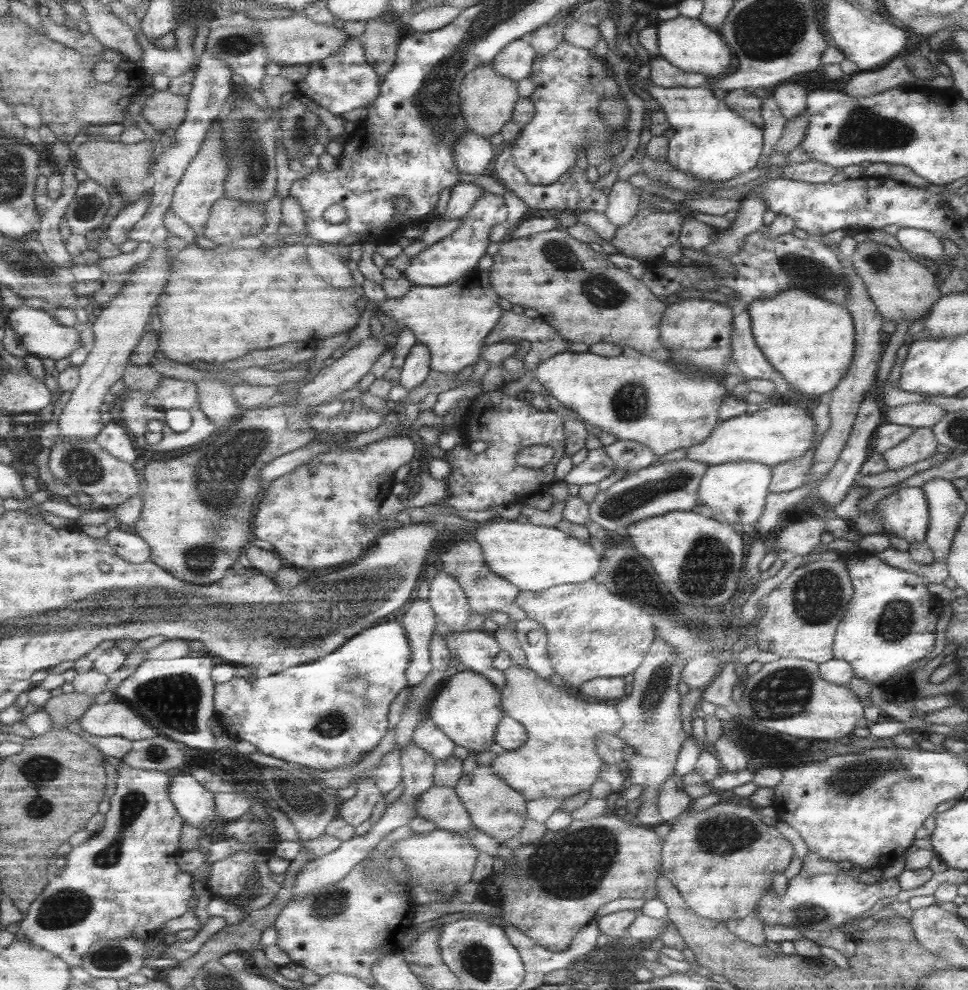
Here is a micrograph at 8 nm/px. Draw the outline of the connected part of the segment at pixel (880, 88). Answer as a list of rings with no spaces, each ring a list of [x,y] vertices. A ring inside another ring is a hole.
[[[906,56],[894,58],[885,67],[875,71],[860,71],[852,76],[842,90],[850,98],[864,98],[885,92],[890,88],[903,87],[908,83],[915,84],[913,76],[906,66]]]

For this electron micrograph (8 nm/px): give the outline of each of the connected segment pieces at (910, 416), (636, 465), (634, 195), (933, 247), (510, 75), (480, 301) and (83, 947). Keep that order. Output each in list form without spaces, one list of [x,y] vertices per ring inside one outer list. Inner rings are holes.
[[[924,401],[910,402],[896,408],[888,408],[886,410],[886,420],[892,424],[921,429],[938,424],[945,413],[941,406]]]
[[[617,440],[605,447],[616,468],[633,473],[656,462],[657,456],[643,444],[631,440]]]
[[[616,180],[608,190],[608,205],[604,216],[618,229],[626,226],[638,213],[642,192],[633,187],[629,180]]]
[[[901,228],[895,237],[908,253],[933,260],[937,265],[946,262],[943,256],[943,241],[931,232],[917,228]]]
[[[525,37],[508,44],[491,64],[495,66],[499,74],[518,84],[531,75],[536,56],[535,50],[530,47]]]
[[[474,268],[472,271],[470,271],[467,275],[464,275],[462,279],[457,280],[455,283],[450,283],[444,286],[413,286],[408,293],[402,297],[401,299],[389,299],[388,302],[385,302],[382,304],[381,310],[392,318],[392,320],[396,321],[397,324],[402,328],[410,328],[412,330],[417,338],[418,341],[422,344],[426,344],[431,351],[431,359],[430,359],[430,368],[437,370],[438,372],[443,373],[458,373],[460,370],[464,370],[464,368],[468,368],[471,364],[475,363],[479,359],[479,355],[482,353],[482,348],[484,343],[486,343],[487,337],[490,335],[490,333],[498,326],[498,322],[503,318],[503,314],[506,310],[502,309],[500,305],[498,305],[498,299],[499,295],[491,287],[491,276],[489,271],[482,271],[479,268]]]
[[[122,761],[118,769],[118,787],[115,795],[111,800],[110,813],[106,815],[105,827],[102,832],[98,832],[98,836],[92,836],[92,840],[83,843],[80,848],[76,847],[70,853],[70,858],[67,858],[68,865],[62,871],[61,875],[54,878],[49,885],[44,889],[44,892],[35,900],[31,906],[31,910],[26,913],[26,918],[16,926],[16,930],[24,937],[31,940],[32,943],[40,945],[42,948],[48,949],[50,952],[56,953],[62,960],[68,961],[72,966],[83,967],[84,957],[90,949],[100,939],[116,939],[124,940],[134,938],[146,941],[149,938],[154,938],[164,926],[166,922],[184,916],[191,908],[195,899],[194,877],[193,873],[182,872],[180,870],[180,858],[182,858],[182,848],[180,848],[180,838],[184,832],[184,826],[187,822],[179,814],[179,809],[176,806],[175,800],[171,797],[171,786],[174,773],[166,773],[156,771],[148,771],[144,768],[134,768],[130,764]]]

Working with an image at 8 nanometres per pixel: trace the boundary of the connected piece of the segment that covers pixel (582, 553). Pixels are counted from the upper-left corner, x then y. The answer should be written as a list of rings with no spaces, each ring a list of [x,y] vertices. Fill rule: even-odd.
[[[503,519],[490,520],[476,528],[474,541],[482,549],[482,557],[488,563],[490,571],[498,577],[512,582],[520,591],[530,590],[530,592],[540,592],[556,584],[576,584],[590,580],[600,572],[600,556],[588,544],[570,537],[568,534],[557,530],[556,527],[534,526],[531,523],[521,524],[516,520],[509,521]]]

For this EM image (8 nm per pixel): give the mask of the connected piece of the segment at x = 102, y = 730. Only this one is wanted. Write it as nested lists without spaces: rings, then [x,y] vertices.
[[[110,702],[96,703],[80,720],[82,729],[95,737],[126,737],[133,741],[146,740],[160,735],[158,729],[134,708]]]

